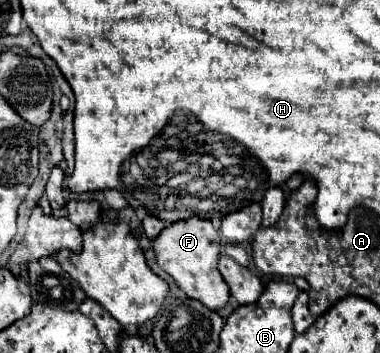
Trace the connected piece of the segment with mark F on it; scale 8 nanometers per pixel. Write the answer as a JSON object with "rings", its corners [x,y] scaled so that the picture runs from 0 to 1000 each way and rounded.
{"rings":[[[518,612],[445,635],[439,646],[429,646],[429,663],[418,663],[413,680],[403,686],[413,748],[445,782],[461,788],[471,816],[497,844],[534,856],[534,867],[545,867],[550,878],[576,878],[603,856],[603,810],[592,805],[587,782],[571,765],[576,703],[582,703],[576,652],[566,652],[550,623],[529,623]]]}

